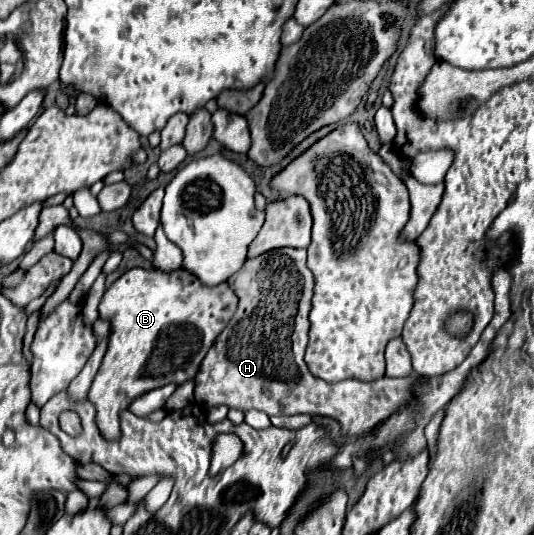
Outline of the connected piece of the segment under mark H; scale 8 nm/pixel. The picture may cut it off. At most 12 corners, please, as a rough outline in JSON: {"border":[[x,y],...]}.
{"border":[[307,249],[227,283],[239,307],[195,401],[321,415],[357,437],[411,401],[412,371],[325,383],[305,363]]}

